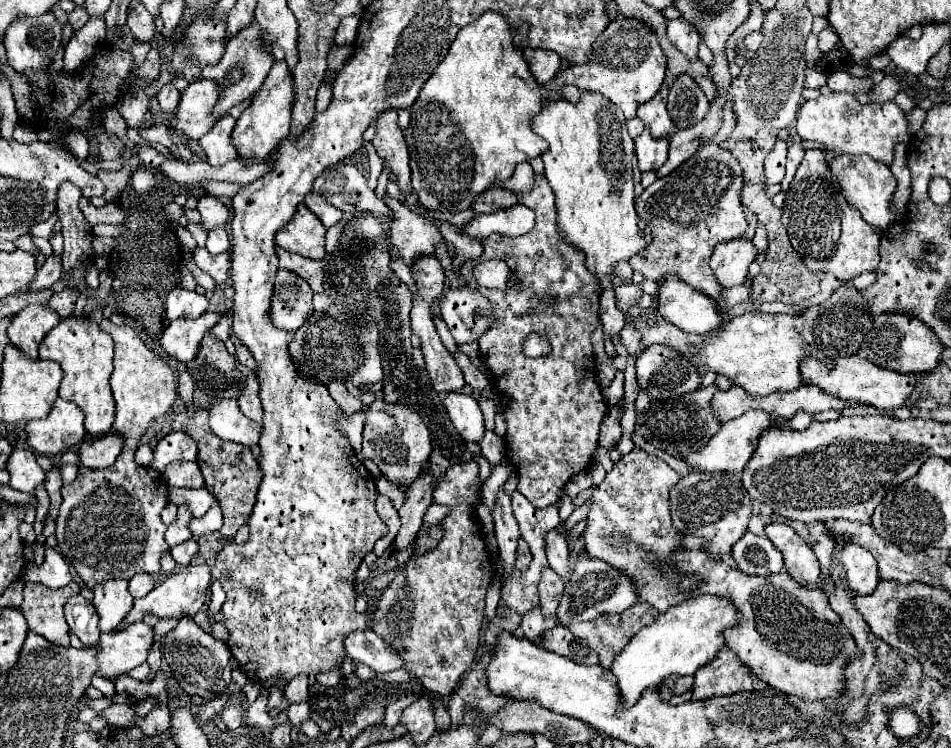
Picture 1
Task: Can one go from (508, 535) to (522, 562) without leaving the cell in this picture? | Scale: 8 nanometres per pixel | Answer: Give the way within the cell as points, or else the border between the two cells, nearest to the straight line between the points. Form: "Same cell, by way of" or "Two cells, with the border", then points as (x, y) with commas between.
Two cells, with the border (514, 568), (516, 560), (516, 551), (518, 548), (519, 538), (521, 536)

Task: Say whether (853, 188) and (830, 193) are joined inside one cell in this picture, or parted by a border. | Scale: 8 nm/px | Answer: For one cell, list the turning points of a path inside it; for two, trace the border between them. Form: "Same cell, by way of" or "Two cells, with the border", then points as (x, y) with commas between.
Two cells, with the border (829, 166), (833, 178), (836, 178), (837, 182), (840, 183), (845, 200), (848, 200), (848, 203), (853, 205), (855, 210), (860, 212), (861, 215)

